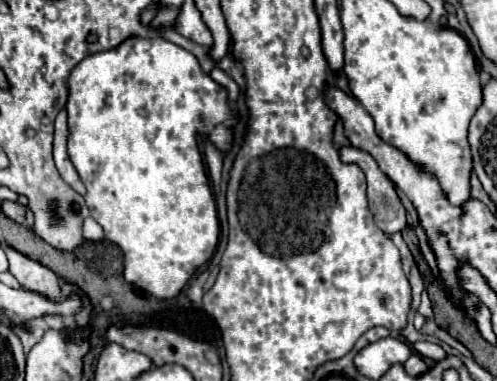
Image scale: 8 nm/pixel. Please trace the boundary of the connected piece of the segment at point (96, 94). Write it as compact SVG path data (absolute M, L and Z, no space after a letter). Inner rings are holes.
M131 38L131 40L123 42L121 46L117 46L115 50L87 56L71 72L69 100L67 100L67 112L69 112L69 158L71 158L79 178L83 180L83 184L87 188L85 200L87 200L89 212L95 218L95 222L101 224L101 228L105 232L105 238L111 240L113 244L117 244L123 250L123 264L125 264L123 278L129 284L133 284L133 286L137 286L141 290L147 290L155 298L175 298L183 290L183 286L189 282L193 272L199 266L203 266L209 258L212 258L213 252L215 252L217 238L219 238L219 220L217 220L215 197L213 190L211 190L209 176L205 172L205 162L203 162L203 156L201 156L197 134L211 138L221 152L227 152L229 144L231 144L231 128L229 126L233 126L237 122L237 114L227 106L229 104L227 104L225 88L221 88L217 82L213 82L201 70L197 58L191 52L187 52L187 50L179 48L177 44L171 44L171 42L163 40L163 38Z

